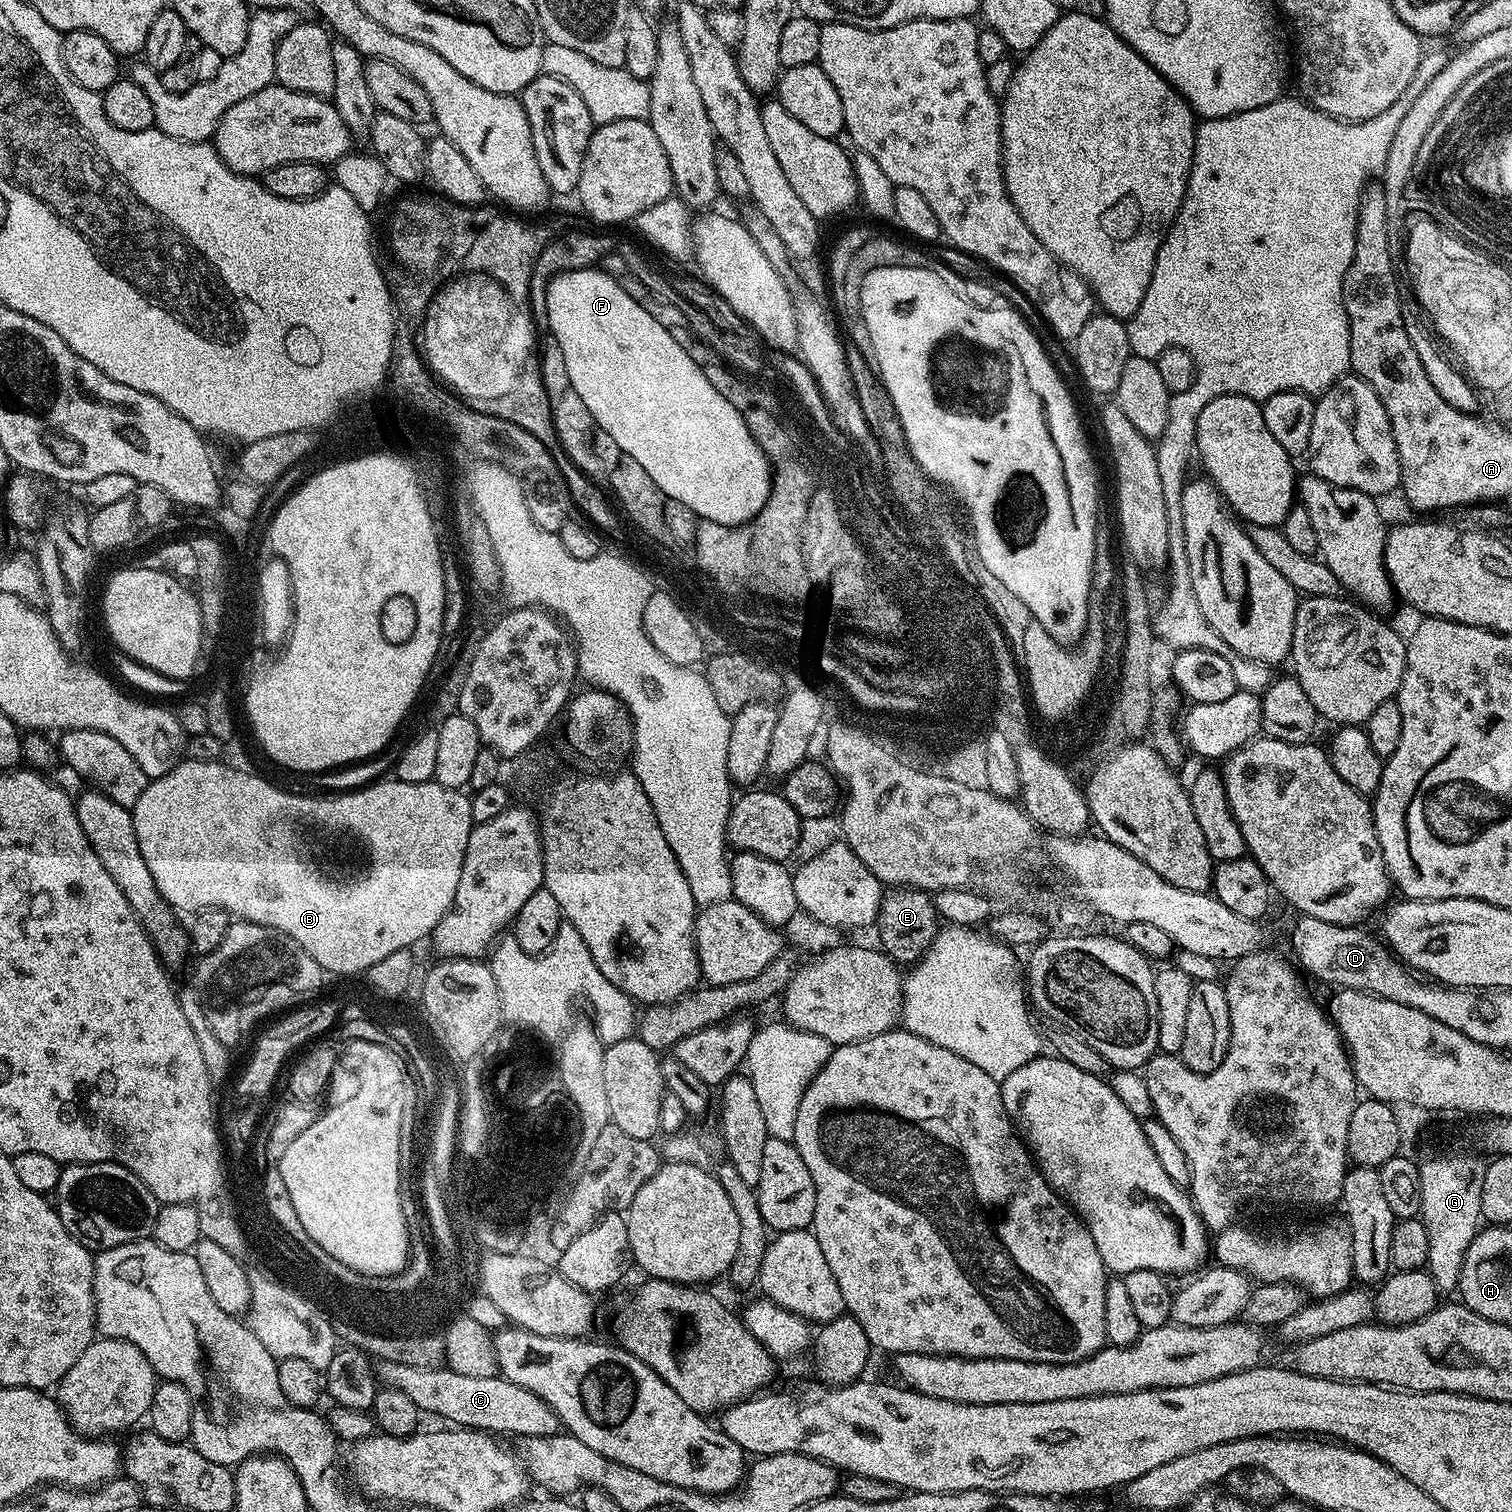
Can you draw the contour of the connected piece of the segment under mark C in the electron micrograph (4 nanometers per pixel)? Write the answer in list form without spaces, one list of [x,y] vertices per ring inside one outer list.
[[[383,1361],[379,1369],[378,1376],[387,1387],[402,1390],[412,1401],[414,1406],[420,1408],[421,1413],[432,1416],[441,1416],[452,1426],[462,1428],[479,1428],[481,1432],[490,1432],[493,1434],[504,1434],[500,1432],[509,1432],[512,1436],[523,1438],[525,1436],[554,1436],[561,1431],[562,1425],[559,1418],[538,1398],[538,1394],[530,1394],[522,1386],[504,1379],[503,1376],[495,1374],[492,1377],[470,1377],[465,1374],[458,1374],[454,1369],[447,1366],[433,1366],[430,1368],[419,1368],[418,1366],[402,1366],[398,1362]]]

